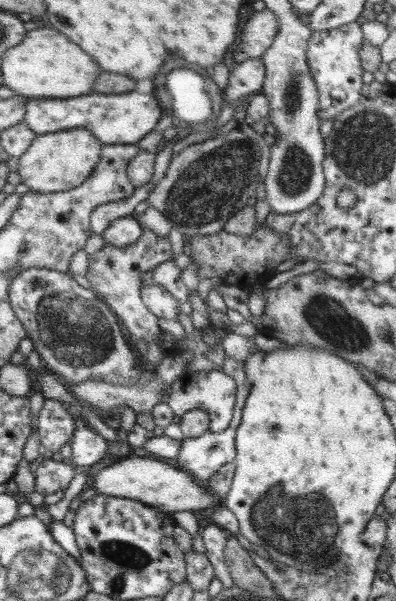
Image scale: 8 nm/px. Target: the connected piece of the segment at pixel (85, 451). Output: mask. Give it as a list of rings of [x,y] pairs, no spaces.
[[[85,422],[77,424],[69,441],[72,448],[70,462],[76,469],[91,467],[107,456],[108,441],[87,426]]]

